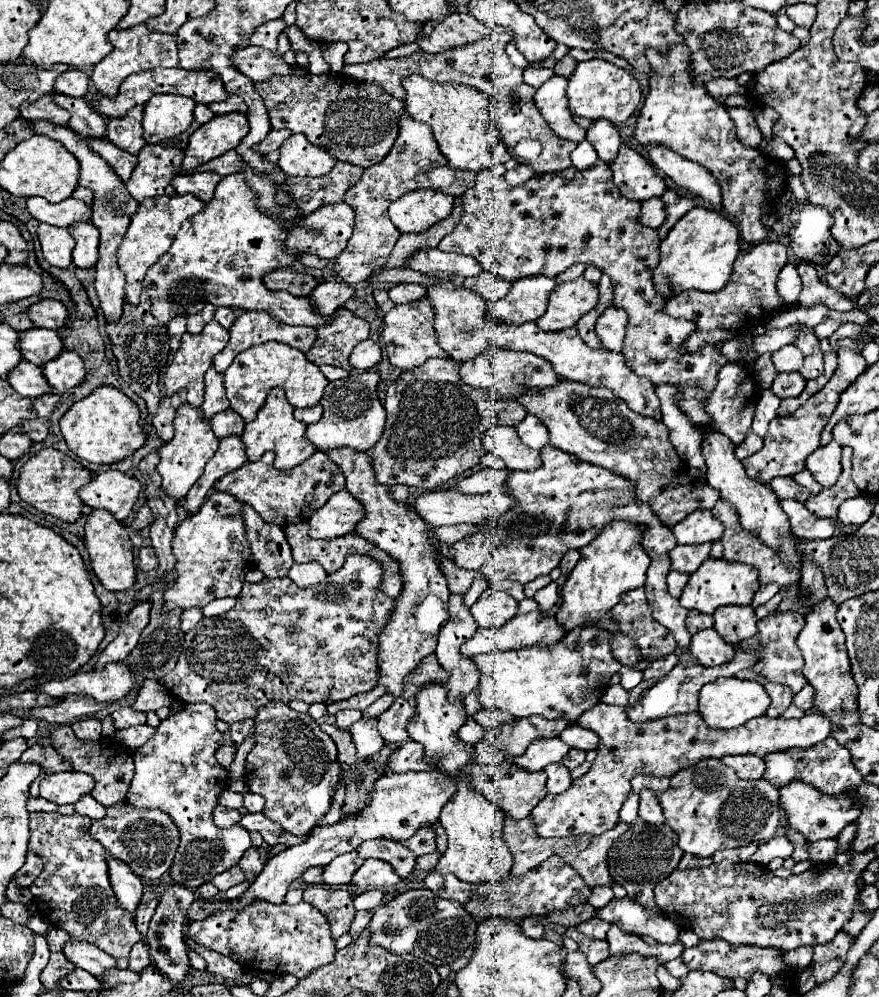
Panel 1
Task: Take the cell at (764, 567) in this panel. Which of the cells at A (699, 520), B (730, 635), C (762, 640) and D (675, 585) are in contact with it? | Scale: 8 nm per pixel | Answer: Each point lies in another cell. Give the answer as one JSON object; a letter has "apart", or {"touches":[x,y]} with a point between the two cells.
{"A":{"touches":[718,521]},"B":"apart","C":"apart","D":"apart"}

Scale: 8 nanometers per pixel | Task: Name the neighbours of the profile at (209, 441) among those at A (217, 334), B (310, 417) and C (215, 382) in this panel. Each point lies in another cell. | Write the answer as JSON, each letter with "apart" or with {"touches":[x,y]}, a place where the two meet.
{"A":{"touches":[192,405]},"B":"apart","C":{"touches":[204,414]}}

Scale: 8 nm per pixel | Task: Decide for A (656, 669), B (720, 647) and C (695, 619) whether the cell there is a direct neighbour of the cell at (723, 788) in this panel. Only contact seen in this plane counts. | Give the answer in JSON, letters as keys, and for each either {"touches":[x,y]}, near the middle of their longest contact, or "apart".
{"A":"apart","B":"apart","C":"apart"}

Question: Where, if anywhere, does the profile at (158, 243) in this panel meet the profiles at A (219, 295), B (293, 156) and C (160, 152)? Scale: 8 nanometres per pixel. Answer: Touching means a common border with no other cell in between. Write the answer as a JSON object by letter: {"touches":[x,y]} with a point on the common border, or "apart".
{"A":{"touches":[170,245]},"B":"apart","C":{"touches":[157,195]}}

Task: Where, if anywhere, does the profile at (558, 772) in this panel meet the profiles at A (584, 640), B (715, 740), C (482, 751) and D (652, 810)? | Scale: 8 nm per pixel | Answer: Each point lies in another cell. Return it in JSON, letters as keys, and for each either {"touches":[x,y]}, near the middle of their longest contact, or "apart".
{"A":"apart","B":{"touches":[563,791]},"C":"apart","D":"apart"}

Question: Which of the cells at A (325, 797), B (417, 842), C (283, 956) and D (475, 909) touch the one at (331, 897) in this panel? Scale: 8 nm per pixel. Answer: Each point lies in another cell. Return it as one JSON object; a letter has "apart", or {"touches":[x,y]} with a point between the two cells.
{"A":"apart","B":"apart","C":{"touches":[322,915]},"D":"apart"}

